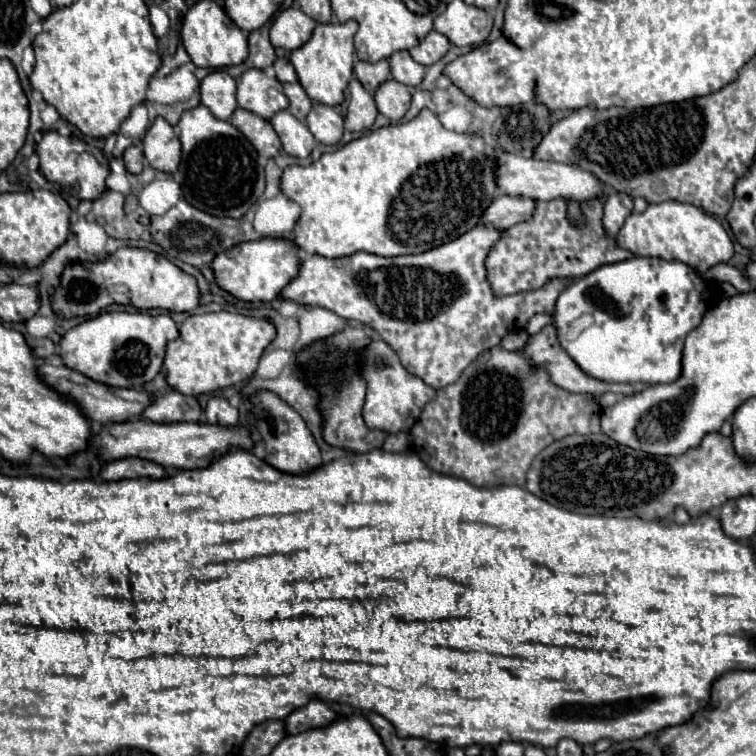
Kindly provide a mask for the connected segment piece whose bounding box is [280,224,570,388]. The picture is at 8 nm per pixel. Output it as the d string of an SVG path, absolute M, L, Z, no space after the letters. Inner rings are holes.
M480 224L460 238L422 254L394 258L356 252L332 260L314 254L300 262L298 274L280 296L296 304L320 306L346 320L372 326L396 350L408 372L420 376L434 388L442 388L444 384L456 382L482 350L494 348L504 334L518 330L520 318L524 328L530 316L538 312L552 314L560 290L570 282L550 280L536 292L494 298L486 282L484 256L500 234Z

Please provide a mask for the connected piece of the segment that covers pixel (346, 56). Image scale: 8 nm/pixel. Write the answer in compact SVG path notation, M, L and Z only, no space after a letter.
M356 20L348 22L328 22L328 24L316 24L312 38L292 50L290 62L296 68L298 82L308 92L312 100L318 100L326 106L336 106L344 100L344 88L348 86L352 78L352 66L354 66L354 34L358 30Z

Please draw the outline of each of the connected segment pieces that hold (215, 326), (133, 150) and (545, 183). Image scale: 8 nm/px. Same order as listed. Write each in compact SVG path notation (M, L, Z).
M210 312L188 316L180 326L180 338L168 344L166 380L170 388L186 396L208 394L218 388L248 380L260 362L268 344L276 338L276 328L266 318L252 318L232 312Z
M130 146L124 152L124 162L126 162L126 170L132 174L140 174L142 166L144 166L144 154L140 146Z
M504 152L502 156L494 156L496 168L496 186L506 196L524 196L532 200L554 200L554 198L570 198L570 200L590 200L602 192L602 184L586 170L568 166L568 164L556 164L556 162L542 162L534 158L524 158L512 152Z

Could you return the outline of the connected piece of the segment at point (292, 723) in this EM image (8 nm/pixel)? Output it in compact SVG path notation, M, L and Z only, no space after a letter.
M310 700L306 706L294 710L286 720L286 734L300 734L308 728L320 728L328 726L336 720L336 714L328 710L328 706L322 700Z

